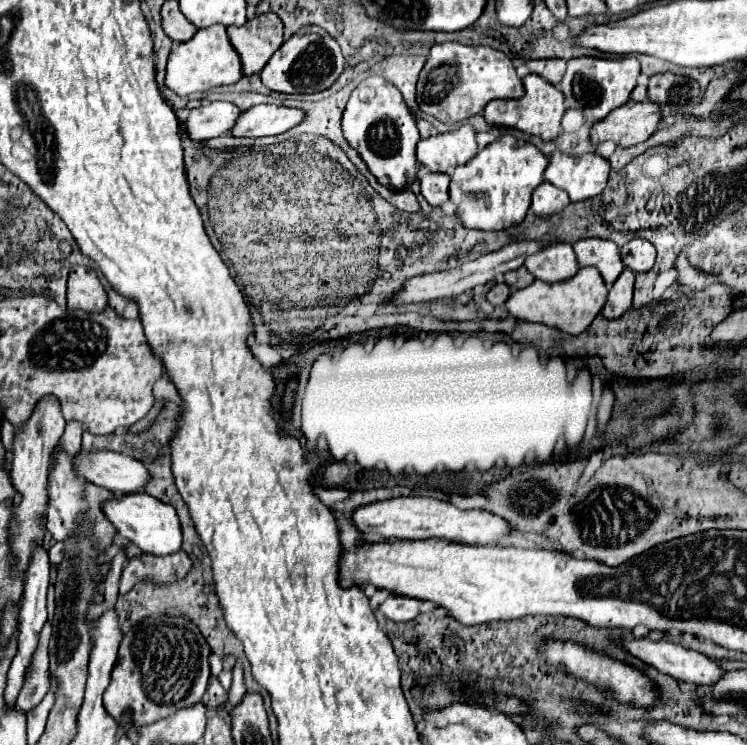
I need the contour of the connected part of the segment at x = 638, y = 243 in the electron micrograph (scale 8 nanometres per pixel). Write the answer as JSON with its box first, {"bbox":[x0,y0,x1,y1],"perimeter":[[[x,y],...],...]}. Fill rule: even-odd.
{"bbox":[620,238,656,272],"perimeter":[[[634,238],[620,248],[620,254],[626,268],[634,272],[648,272],[654,266],[656,248],[644,238]]]}

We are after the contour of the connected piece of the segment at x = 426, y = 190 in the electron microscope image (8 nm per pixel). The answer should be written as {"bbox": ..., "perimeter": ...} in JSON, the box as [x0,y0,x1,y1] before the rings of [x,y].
{"bbox":[420,172,450,206],"perimeter":[[[428,172],[420,180],[422,196],[428,200],[428,204],[438,206],[448,200],[448,182],[450,182],[450,176],[444,172]]]}

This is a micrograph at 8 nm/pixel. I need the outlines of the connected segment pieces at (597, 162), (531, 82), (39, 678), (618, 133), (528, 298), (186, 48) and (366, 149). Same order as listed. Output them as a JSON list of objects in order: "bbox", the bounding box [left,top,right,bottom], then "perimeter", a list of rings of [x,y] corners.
[{"bbox":[546,152,610,202],"perimeter":[[[552,152],[546,168],[546,180],[556,188],[568,192],[572,202],[598,196],[608,182],[610,162],[598,152],[582,156],[568,156],[564,152]]]},{"bbox":[484,74,566,142],"perimeter":[[[536,74],[524,76],[522,82],[524,82],[524,88],[526,88],[526,94],[522,98],[518,98],[518,100],[492,100],[484,108],[486,122],[494,124],[494,126],[516,128],[516,130],[520,130],[524,134],[538,136],[544,142],[556,140],[562,134],[560,120],[562,120],[562,116],[566,112],[566,108],[564,108],[564,94],[556,86],[548,84],[542,76],[536,76]]]},{"bbox":[16,620,52,712],"perimeter":[[[46,620],[44,628],[40,632],[38,646],[32,654],[32,664],[30,664],[26,678],[24,678],[24,686],[22,686],[18,700],[16,700],[16,706],[22,708],[24,712],[38,706],[42,702],[42,698],[46,696],[46,692],[50,690],[50,672],[48,672],[48,640],[50,640],[50,634],[52,634],[52,626],[50,626],[50,620]]]},{"bbox":[590,102,660,146],"perimeter":[[[626,102],[610,112],[604,120],[596,122],[590,130],[590,142],[600,146],[612,140],[616,146],[634,146],[644,142],[660,122],[660,110],[656,102]]]},{"bbox":[506,266,608,334],"perimeter":[[[588,266],[588,268],[580,268],[576,272],[576,276],[568,278],[564,282],[548,284],[548,282],[534,280],[530,286],[526,286],[522,290],[514,290],[510,294],[510,300],[506,302],[506,310],[510,316],[514,316],[518,320],[542,322],[542,324],[558,328],[566,334],[580,334],[592,324],[594,316],[602,310],[602,306],[606,302],[606,294],[608,294],[608,286],[604,284],[600,272],[592,266]]]},{"bbox":[166,26,242,96],"perimeter":[[[212,26],[212,28],[202,28],[198,34],[182,42],[168,58],[166,66],[166,86],[172,88],[178,96],[188,96],[194,92],[206,92],[210,88],[222,86],[222,84],[234,84],[242,78],[242,62],[238,52],[228,40],[226,28],[224,26]]]},{"bbox":[342,76,420,188],"perimeter":[[[380,76],[362,80],[344,110],[342,128],[346,140],[360,152],[370,172],[392,188],[406,188],[416,180],[416,144],[420,140],[416,120],[404,104],[396,86],[388,84]]]}]

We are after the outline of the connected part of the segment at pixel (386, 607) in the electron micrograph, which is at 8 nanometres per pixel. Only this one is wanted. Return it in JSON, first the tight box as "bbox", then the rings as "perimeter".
{"bbox":[378,594,424,622],"perimeter":[[[390,594],[380,606],[378,612],[388,616],[394,622],[410,622],[420,614],[420,604],[424,604],[418,598],[408,598],[408,596],[394,596]]]}

